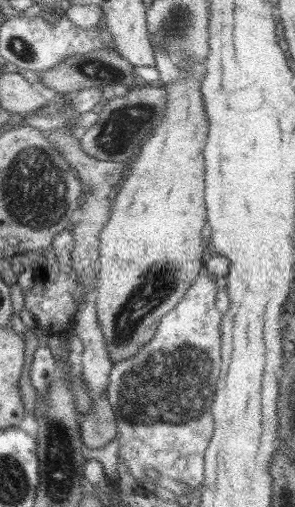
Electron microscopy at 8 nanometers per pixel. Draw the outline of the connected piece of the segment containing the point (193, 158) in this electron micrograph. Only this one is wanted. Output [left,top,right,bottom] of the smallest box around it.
[95,62,210,364]

